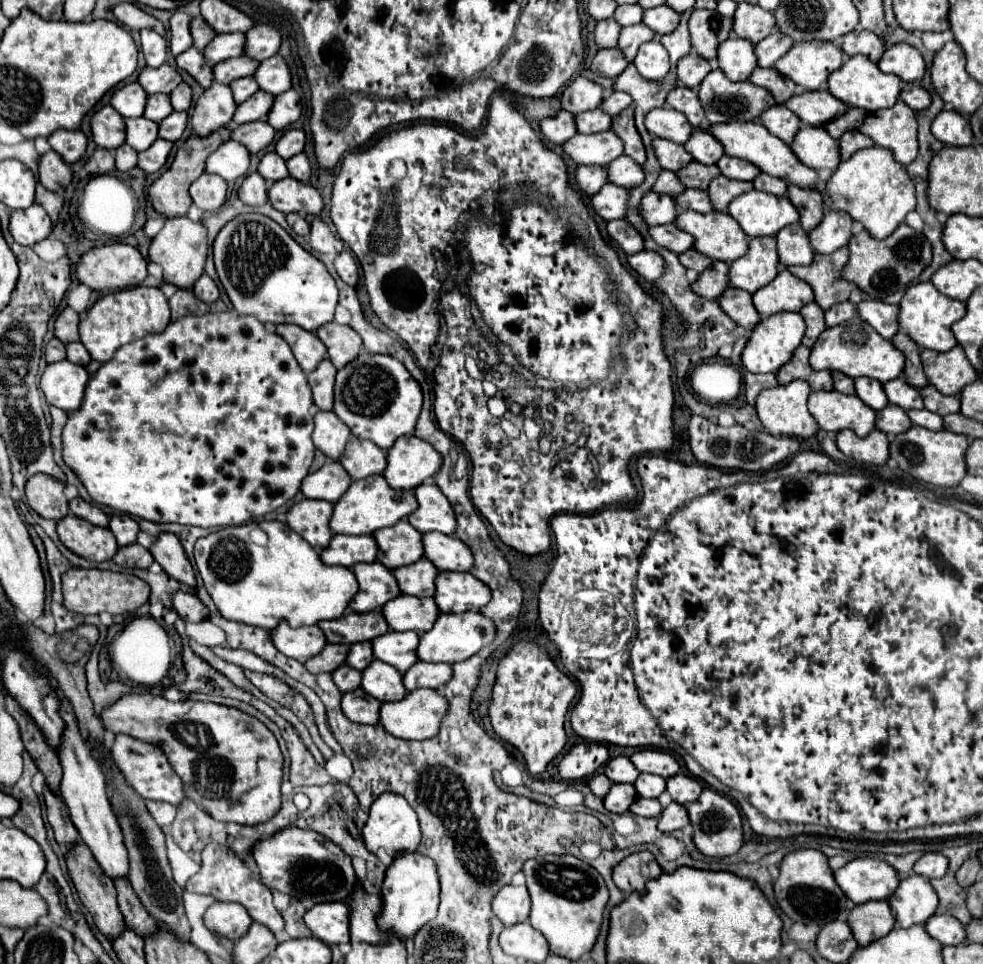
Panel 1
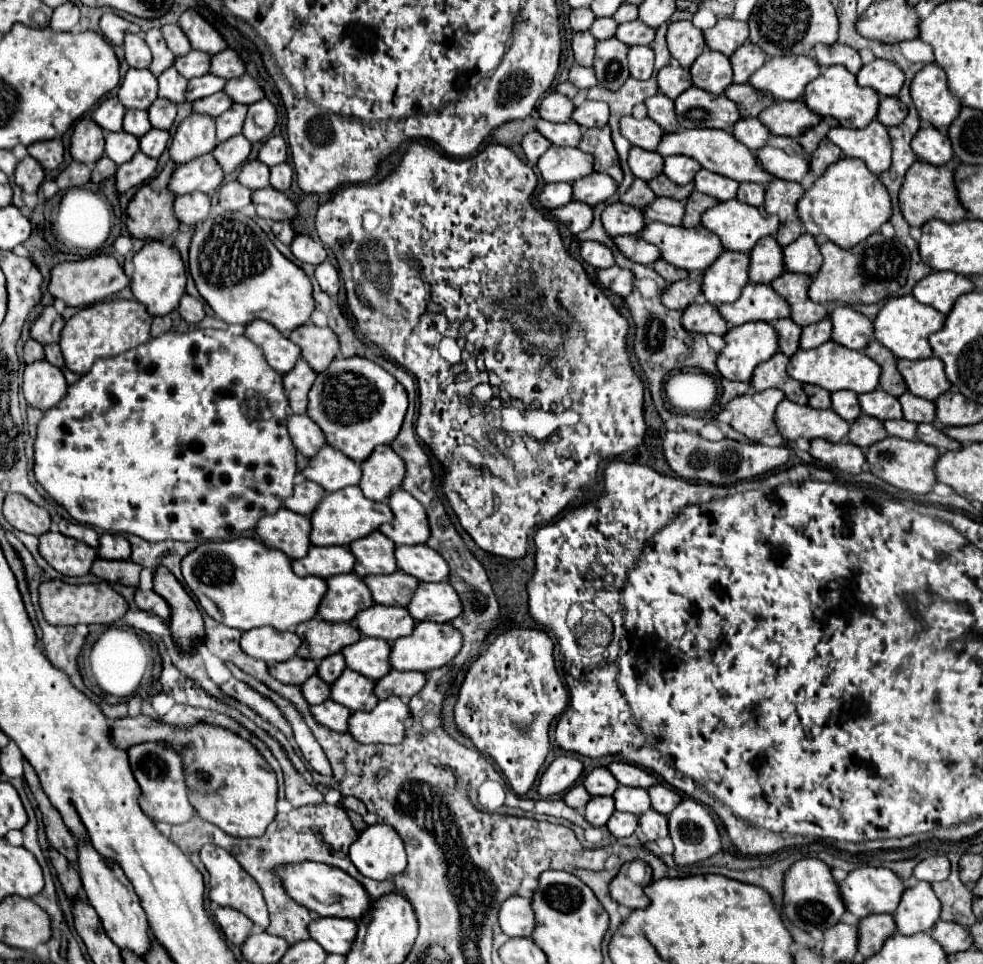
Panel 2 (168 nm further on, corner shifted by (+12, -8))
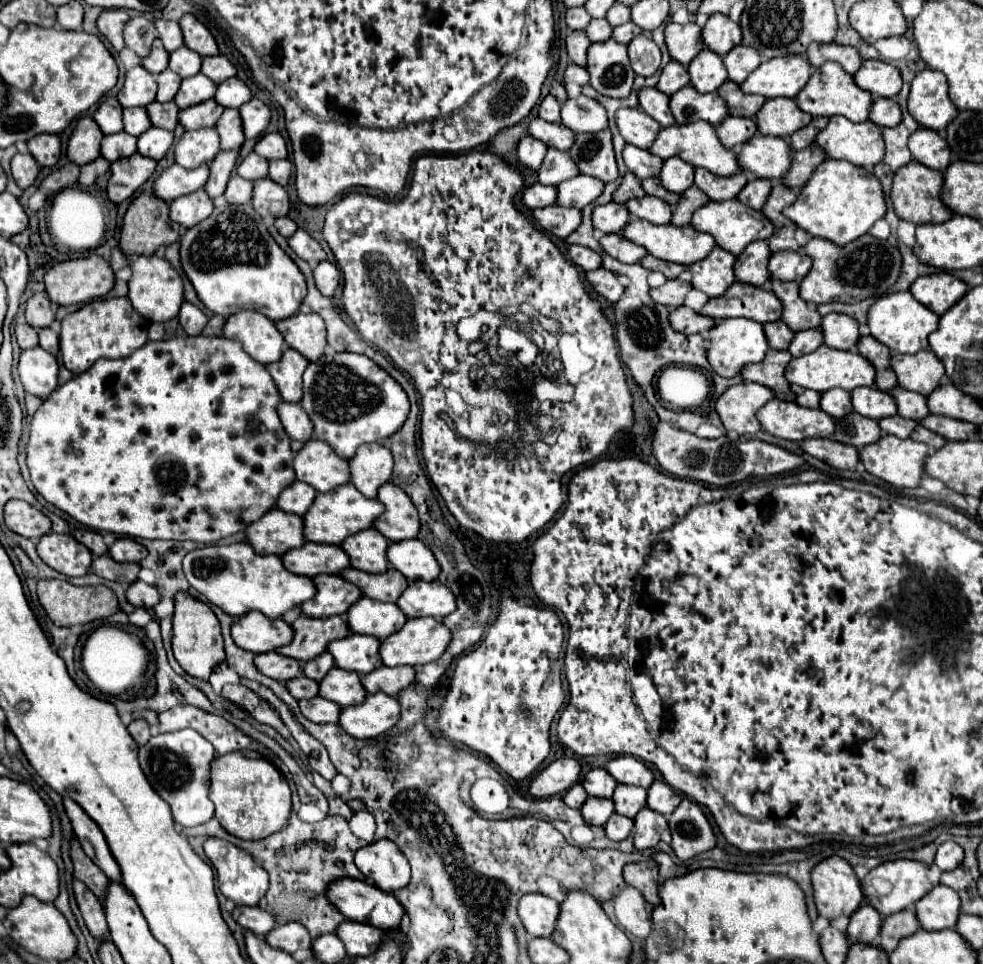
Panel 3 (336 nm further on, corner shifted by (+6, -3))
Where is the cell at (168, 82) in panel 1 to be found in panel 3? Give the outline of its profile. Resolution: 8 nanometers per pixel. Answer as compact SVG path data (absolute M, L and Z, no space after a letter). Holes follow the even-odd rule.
M141 64L133 66L127 70L125 84L119 90L117 98L123 108L133 108L133 106L147 106L155 100L157 94L157 80L151 72L145 72Z

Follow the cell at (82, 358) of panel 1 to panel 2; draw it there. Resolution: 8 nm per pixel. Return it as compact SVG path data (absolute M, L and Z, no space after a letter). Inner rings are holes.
M57 343L43 345L43 349L45 349L45 359L47 359L51 365L55 365L55 367L63 367L63 355L61 355Z

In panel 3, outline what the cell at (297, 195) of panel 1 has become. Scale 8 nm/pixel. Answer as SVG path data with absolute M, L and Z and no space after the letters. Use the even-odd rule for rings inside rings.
M261 178L253 182L253 208L263 218L279 218L289 214L291 202L283 186L277 186L271 178Z

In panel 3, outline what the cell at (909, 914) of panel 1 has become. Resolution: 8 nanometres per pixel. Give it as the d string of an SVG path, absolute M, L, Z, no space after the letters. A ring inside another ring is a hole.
M933 886L921 900L915 902L915 914L923 930L955 928L959 910L957 892L947 886Z

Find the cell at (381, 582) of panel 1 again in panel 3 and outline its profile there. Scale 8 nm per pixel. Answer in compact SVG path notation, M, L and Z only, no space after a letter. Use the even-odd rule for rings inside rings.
M321 574L313 580L317 584L317 594L301 606L301 612L307 616L341 616L347 614L347 610L363 598L363 592L339 574Z

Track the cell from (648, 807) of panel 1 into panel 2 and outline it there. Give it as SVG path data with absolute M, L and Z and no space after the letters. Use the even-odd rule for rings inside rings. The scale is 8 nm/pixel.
M615 811L613 817L607 821L607 829L613 837L629 837L637 831L637 817L631 813Z

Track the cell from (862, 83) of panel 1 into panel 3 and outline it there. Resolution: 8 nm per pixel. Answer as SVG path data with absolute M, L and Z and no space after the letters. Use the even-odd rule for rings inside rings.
M825 62L819 66L805 88L797 94L797 104L803 112L811 116L835 116L841 114L853 122L865 122L869 118L869 108L873 106L873 96L871 92L865 92L863 88L857 88L853 76L841 68L837 62Z

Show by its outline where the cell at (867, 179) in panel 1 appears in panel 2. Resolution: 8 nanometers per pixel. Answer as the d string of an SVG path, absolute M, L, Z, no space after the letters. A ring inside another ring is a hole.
M839 159L825 169L825 173L815 179L813 187L805 191L797 203L797 217L805 225L807 233L813 237L825 237L827 241L851 249L853 245L877 233L879 227L891 217L891 199L877 175L873 175L863 161Z

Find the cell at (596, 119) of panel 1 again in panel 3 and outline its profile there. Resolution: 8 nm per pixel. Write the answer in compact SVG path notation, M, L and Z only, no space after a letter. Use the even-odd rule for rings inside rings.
M535 118L529 124L529 134L533 138L543 140L547 146L561 148L561 150L569 150L573 146L573 140L575 140L575 132L571 132L563 124L559 124L559 122L545 122L545 120L539 120L539 118Z

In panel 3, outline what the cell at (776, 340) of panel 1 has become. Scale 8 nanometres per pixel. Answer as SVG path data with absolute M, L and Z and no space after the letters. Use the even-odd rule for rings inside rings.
M729 318L721 320L715 324L715 328L709 332L709 350L707 350L707 360L711 368L723 376L723 378L735 378L741 374L743 366L761 362L769 350L769 342L763 330L763 324L745 320L745 318Z

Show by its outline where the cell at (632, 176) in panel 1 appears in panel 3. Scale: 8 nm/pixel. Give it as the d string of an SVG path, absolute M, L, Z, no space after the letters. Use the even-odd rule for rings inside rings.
M579 174L573 180L565 180L565 184L557 186L557 190L559 190L557 204L573 206L573 208L585 208L597 196L601 196L603 188L605 188L605 182L601 182L593 176Z

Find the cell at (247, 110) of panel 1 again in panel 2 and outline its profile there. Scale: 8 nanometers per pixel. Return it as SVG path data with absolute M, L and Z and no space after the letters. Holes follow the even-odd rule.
M233 105L229 111L221 113L217 123L217 141L227 141L229 137L235 137L241 133L243 121L247 115L247 105Z

